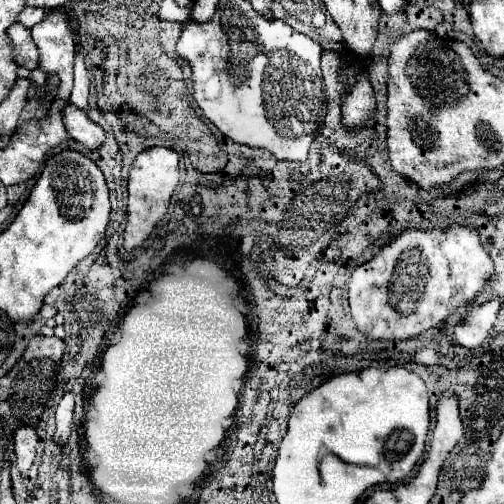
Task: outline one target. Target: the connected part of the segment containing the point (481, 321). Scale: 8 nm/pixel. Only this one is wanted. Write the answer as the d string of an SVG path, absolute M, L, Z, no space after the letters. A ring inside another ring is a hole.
M486 302L482 306L474 306L466 320L456 324L454 334L456 342L464 348L480 348L482 342L492 334L496 318L500 312L500 302Z

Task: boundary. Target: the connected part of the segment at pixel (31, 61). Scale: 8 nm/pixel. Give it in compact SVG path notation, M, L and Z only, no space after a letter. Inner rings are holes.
M12 24L8 30L8 38L12 42L12 56L18 66L34 70L38 66L38 48L30 38L30 30L22 24Z

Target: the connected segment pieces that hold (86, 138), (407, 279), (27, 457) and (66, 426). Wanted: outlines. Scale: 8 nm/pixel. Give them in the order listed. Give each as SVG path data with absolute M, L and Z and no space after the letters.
M66 106L66 108L62 110L62 116L64 116L66 132L68 132L72 138L80 140L80 142L82 142L84 146L88 146L90 150L94 150L94 148L98 148L98 146L102 144L102 140L104 140L104 130L102 130L98 124L94 124L94 122L86 116L86 112L82 112L82 110L74 108L74 106Z
M454 226L448 230L406 230L386 244L372 260L352 272L348 284L348 302L352 320L368 340L400 342L414 338L430 328L444 324L444 320L458 308L466 308L484 290L494 276L492 260L480 246L476 230Z
M20 428L14 436L14 454L16 454L16 466L18 470L30 470L32 462L34 462L34 454L36 454L36 444L38 444L38 436L34 432L34 428Z
M64 394L64 398L56 406L56 432L54 432L54 442L60 446L64 446L70 436L72 412L74 412L74 394Z

